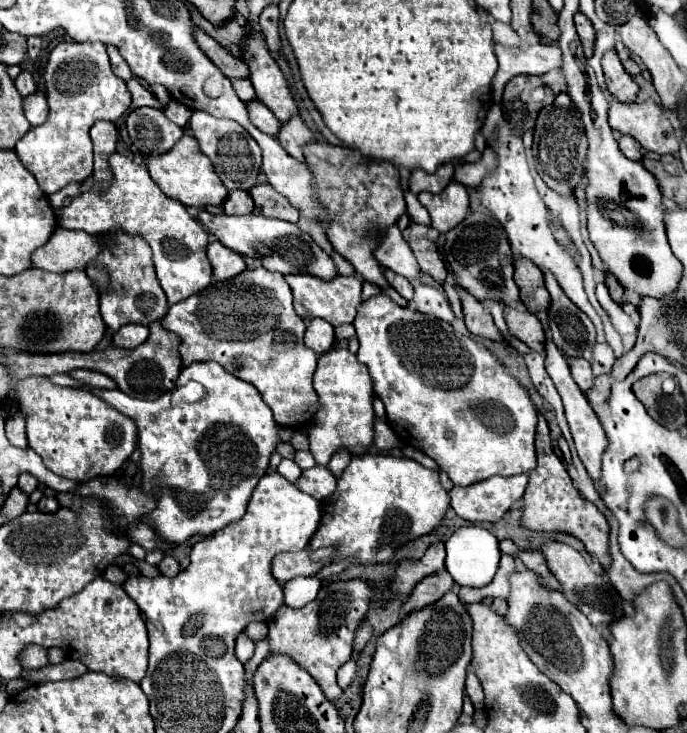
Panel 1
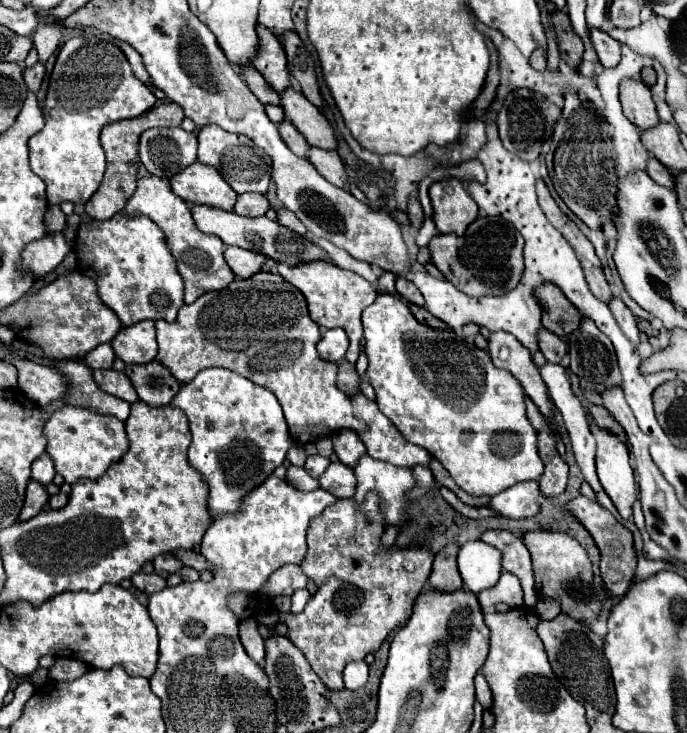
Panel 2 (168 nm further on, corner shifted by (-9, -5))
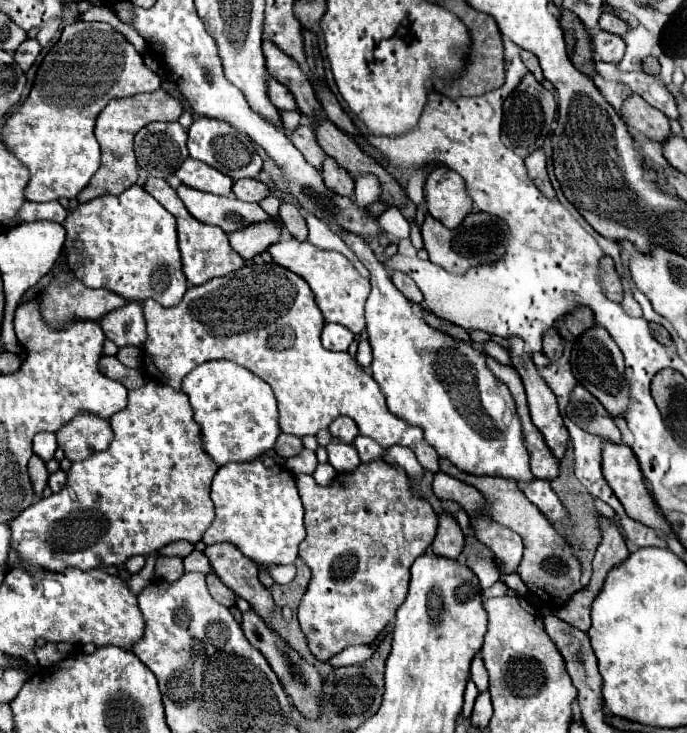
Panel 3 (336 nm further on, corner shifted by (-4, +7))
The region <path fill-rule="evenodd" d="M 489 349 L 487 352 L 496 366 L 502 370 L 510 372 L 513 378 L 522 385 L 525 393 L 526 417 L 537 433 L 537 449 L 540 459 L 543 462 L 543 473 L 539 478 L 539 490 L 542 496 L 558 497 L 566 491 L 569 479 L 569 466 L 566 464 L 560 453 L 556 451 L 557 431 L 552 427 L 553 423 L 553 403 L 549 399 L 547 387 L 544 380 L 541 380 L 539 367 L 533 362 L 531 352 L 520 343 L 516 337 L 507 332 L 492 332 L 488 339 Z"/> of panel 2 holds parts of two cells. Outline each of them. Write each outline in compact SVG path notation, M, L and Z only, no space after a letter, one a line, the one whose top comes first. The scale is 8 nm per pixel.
M492 332L488 339L487 352L496 366L510 372L513 378L522 385L527 395L546 421L553 423L553 403L549 399L547 387L541 380L539 367L533 362L531 352L516 337L507 332Z
M525 395L526 417L537 433L537 449L543 462L543 473L539 478L542 496L558 497L566 491L569 479L569 466L556 451L557 431L546 421L536 404Z

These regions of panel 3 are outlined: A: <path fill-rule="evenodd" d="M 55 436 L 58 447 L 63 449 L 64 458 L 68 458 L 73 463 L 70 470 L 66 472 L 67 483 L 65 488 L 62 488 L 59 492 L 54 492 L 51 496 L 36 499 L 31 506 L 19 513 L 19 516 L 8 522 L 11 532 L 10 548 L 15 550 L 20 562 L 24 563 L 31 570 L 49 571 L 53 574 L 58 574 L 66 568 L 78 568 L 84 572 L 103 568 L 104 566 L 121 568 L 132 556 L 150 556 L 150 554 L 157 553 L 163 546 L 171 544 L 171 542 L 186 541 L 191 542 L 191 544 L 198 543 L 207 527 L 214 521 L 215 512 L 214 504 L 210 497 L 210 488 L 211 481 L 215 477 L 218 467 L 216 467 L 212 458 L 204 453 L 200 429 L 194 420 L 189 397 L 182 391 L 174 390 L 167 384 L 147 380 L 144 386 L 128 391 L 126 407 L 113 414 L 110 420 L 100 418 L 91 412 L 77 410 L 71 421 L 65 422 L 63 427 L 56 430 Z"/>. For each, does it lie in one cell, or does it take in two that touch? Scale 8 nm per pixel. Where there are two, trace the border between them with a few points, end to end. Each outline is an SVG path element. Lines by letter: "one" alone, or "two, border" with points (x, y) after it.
A: two, border (110, 420), (113, 437), (108, 446), (101, 451), (95, 451), (89, 457), (72, 462)

